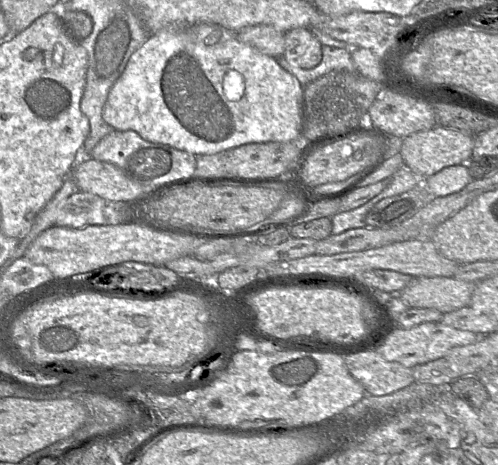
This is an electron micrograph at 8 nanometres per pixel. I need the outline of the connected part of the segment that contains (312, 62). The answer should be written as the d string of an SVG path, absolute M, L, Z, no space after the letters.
M296 28L285 32L283 58L293 67L312 69L322 59L322 44L308 28Z

